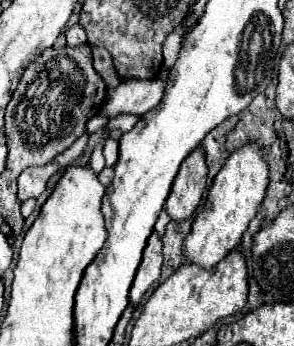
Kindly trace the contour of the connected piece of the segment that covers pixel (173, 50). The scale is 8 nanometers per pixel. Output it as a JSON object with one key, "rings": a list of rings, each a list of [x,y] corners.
{"rings":[[[183,24],[177,26],[169,36],[167,40],[163,42],[163,66],[165,68],[171,68],[179,56],[179,50],[181,50],[181,40],[183,40],[183,34],[185,34],[185,28]]]}

